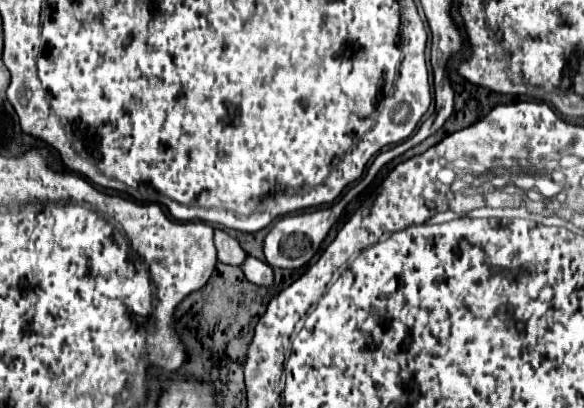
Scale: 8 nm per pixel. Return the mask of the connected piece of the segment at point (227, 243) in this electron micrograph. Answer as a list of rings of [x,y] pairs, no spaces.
[[[221,229],[215,231],[215,243],[217,243],[217,255],[219,255],[219,261],[221,263],[241,267],[243,261],[247,259],[247,253],[241,249],[239,241],[233,239],[231,235],[227,235]]]

